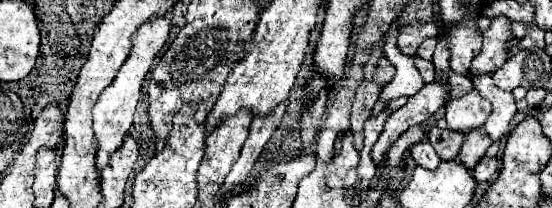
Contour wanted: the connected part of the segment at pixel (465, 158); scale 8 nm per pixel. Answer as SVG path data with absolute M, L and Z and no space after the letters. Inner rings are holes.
M472 129L468 135L466 135L466 141L460 149L460 155L458 155L458 161L468 167L468 171L474 169L474 165L484 157L486 149L492 145L490 137L484 133L484 129Z

